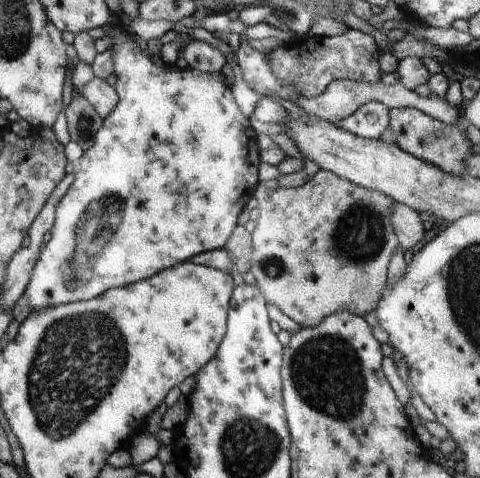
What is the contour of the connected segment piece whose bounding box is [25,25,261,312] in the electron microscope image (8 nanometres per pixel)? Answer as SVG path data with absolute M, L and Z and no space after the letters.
M108 25L106 31L114 40L112 58L114 58L114 73L118 78L115 89L119 96L116 108L103 119L104 124L98 130L94 144L85 150L74 165L74 182L64 198L56 206L54 224L50 229L52 238L44 243L40 258L30 274L30 282L26 288L26 298L33 312L48 306L87 301L100 297L108 289L122 288L146 278L154 276L161 270L172 268L177 264L189 261L190 258L202 252L224 248L230 235L236 228L236 220L244 208L247 197L252 197L259 185L258 166L260 166L260 150L258 149L257 133L250 126L249 119L240 112L231 88L224 84L220 73L208 74L196 69L176 69L156 66L145 51L138 48L137 40L129 35L121 26Z

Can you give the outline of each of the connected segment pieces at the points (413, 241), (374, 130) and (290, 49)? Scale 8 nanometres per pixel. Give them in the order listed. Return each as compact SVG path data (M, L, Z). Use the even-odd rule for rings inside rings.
M394 202L390 214L399 245L405 251L412 250L424 238L426 232L420 220L420 213L402 203Z
M370 101L334 126L367 139L380 139L389 126L389 109L380 102Z
M349 27L346 34L330 38L318 38L308 34L300 35L297 39L291 37L287 45L281 48L274 48L274 50L266 54L266 58L268 58L268 64L270 64L272 72L274 72L274 76L276 76L280 82L284 82L284 84L294 84L296 90L302 94L302 97L310 98L322 94L322 92L328 88L328 84L333 80L350 79L352 82L357 80L358 82L364 82L366 84L381 82L381 78L384 74L378 63L381 54L382 52L372 35Z

